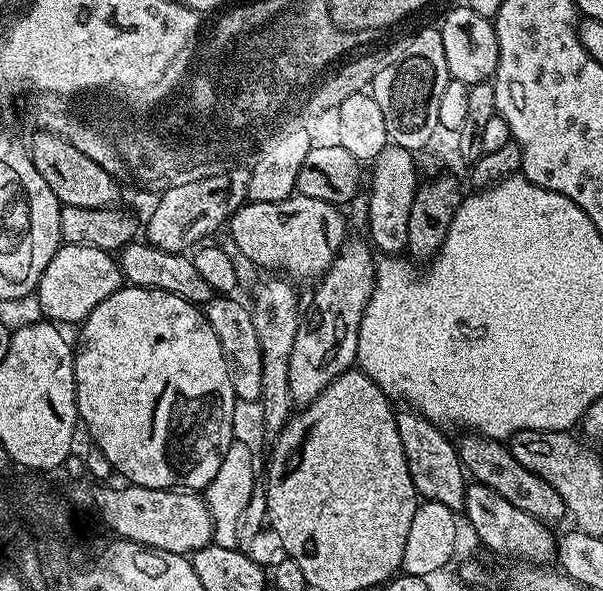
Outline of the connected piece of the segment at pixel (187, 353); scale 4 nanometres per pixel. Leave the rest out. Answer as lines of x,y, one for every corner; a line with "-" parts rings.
123,287
108,295
104,303
100,303
86,316
86,320
80,325
80,336
74,355
74,390
78,396
78,415
84,429
86,425
85,432
100,447
100,451
104,451
108,463
112,463
114,473
118,475
123,473
126,476
125,480
132,485
153,489
205,490
216,475
216,471
220,471
220,463
224,463
224,451
228,451
228,447
236,439
234,433
236,398
230,368
220,347
220,339
216,339
216,331
212,331
210,320
199,306
180,299
180,295
172,295
168,291

